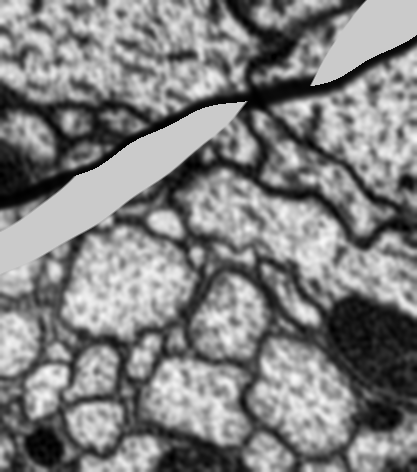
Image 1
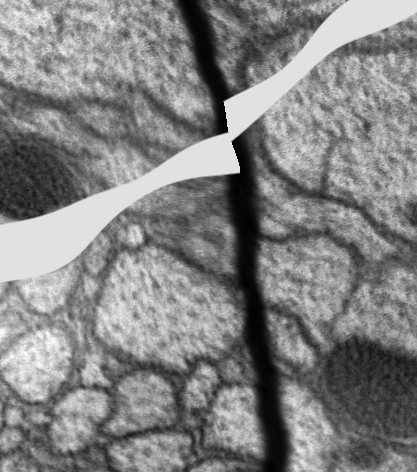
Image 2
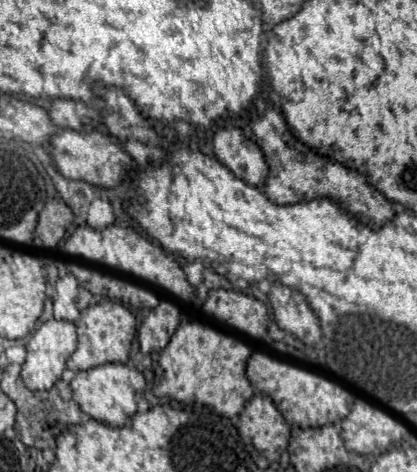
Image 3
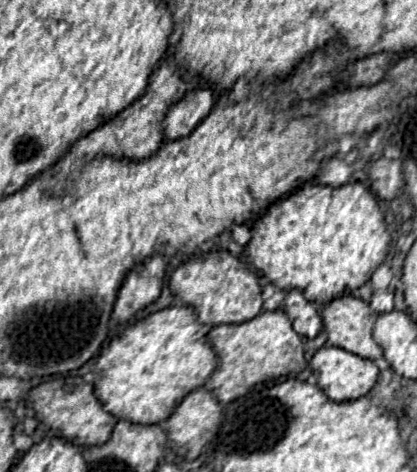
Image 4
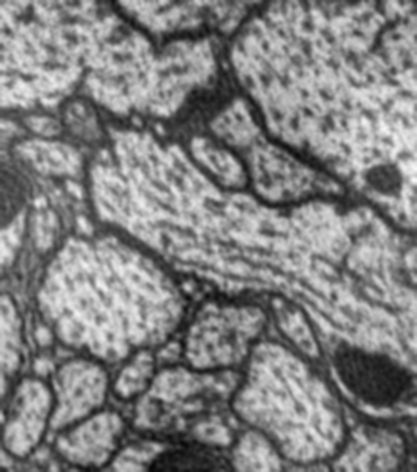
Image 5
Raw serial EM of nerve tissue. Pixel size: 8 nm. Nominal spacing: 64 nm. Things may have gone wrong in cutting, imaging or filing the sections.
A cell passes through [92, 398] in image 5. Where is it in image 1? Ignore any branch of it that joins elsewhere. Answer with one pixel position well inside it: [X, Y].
[96, 369]

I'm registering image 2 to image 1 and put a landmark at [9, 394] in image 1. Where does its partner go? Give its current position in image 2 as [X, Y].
[37, 423]

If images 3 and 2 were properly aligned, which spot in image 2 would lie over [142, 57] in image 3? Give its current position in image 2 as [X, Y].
[155, 48]

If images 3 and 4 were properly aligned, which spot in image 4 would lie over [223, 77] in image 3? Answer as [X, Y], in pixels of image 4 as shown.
[204, 47]

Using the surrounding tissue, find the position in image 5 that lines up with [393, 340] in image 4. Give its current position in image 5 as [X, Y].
[37, 412]

